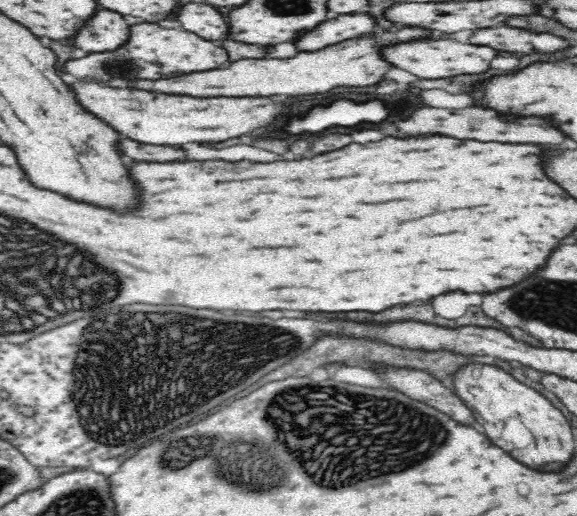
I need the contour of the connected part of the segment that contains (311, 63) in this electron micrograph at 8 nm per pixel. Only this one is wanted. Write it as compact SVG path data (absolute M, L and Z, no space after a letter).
M401 29L397 35L383 35L381 39L369 41L343 41L339 45L331 45L317 53L299 53L291 59L245 59L235 61L227 69L213 69L201 73L189 73L173 79L161 81L137 81L135 85L145 91L167 93L167 95L191 95L191 97L269 97L269 95L307 95L307 93L323 93L337 85L373 85L381 81L381 75L389 69L389 65L377 55L377 49L387 43L399 43L419 37L429 37L429 31L423 29Z

